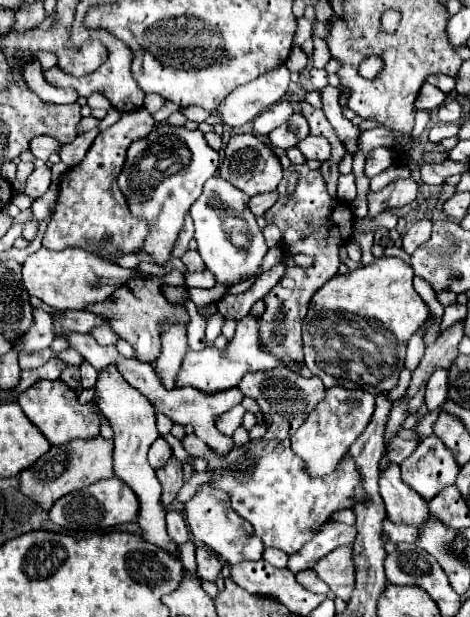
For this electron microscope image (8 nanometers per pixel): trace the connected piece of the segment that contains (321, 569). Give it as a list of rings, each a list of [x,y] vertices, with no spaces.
[[[352,545],[338,547],[324,555],[312,571],[330,587],[330,591],[348,601],[354,589],[354,563],[352,563]]]

